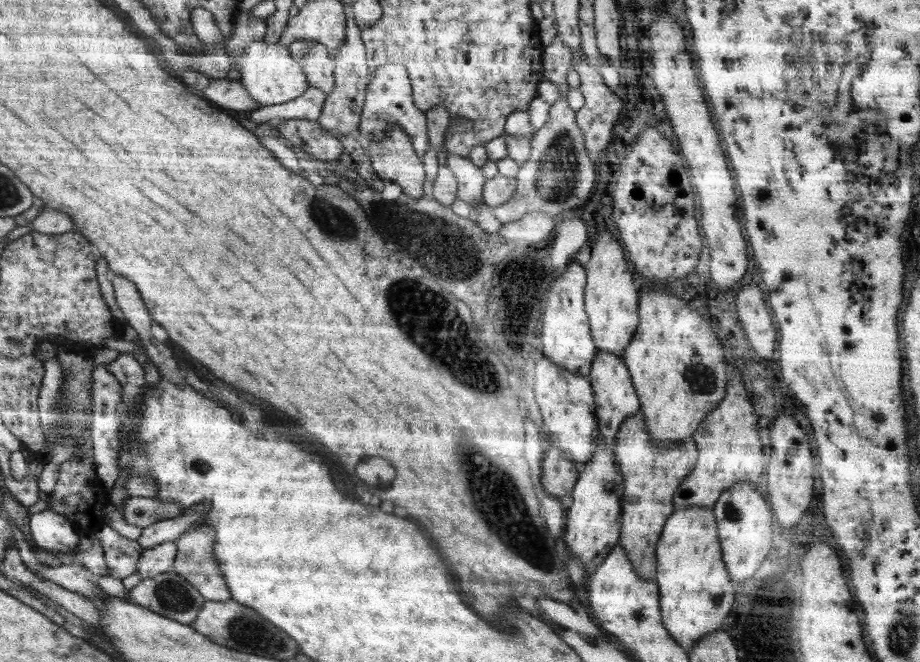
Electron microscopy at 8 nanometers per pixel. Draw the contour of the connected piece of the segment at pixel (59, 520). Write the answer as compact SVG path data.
M48 508L30 516L30 532L40 549L53 553L76 550L80 534L64 515Z

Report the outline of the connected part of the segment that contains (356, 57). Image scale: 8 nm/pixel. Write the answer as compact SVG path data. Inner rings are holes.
M343 4L346 16L346 34L344 42L334 57L335 83L333 91L326 97L322 112L317 123L331 134L350 135L358 131L361 112L365 103L365 92L371 82L371 72L367 67L365 44L361 41L361 29L355 23L350 5Z

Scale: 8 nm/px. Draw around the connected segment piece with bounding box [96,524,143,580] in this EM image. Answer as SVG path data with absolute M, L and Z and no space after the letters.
M107 524L103 525L96 536L101 542L109 574L120 580L134 575L137 571L140 555L143 554L140 543L122 536Z

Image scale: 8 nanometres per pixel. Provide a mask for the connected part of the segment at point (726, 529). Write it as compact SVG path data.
M736 483L727 491L721 492L712 509L716 517L722 560L732 582L740 584L752 578L770 550L775 525L770 504L762 488L755 488L750 483Z

